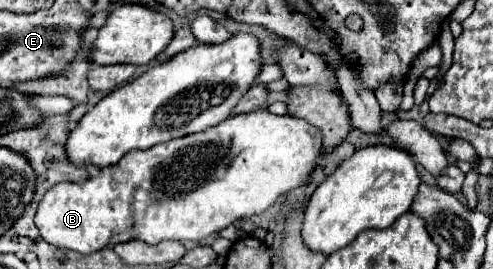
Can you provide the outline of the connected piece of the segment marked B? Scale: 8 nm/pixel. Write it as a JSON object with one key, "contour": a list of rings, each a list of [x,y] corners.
{"contour":[[[269,109],[239,113],[197,135],[185,135],[145,151],[131,151],[121,163],[103,167],[97,177],[83,183],[59,183],[51,187],[39,203],[35,221],[47,243],[79,253],[95,253],[131,239],[141,239],[149,245],[165,239],[201,241],[239,219],[267,211],[281,195],[307,185],[321,155],[321,133],[305,119],[273,115]]]}

